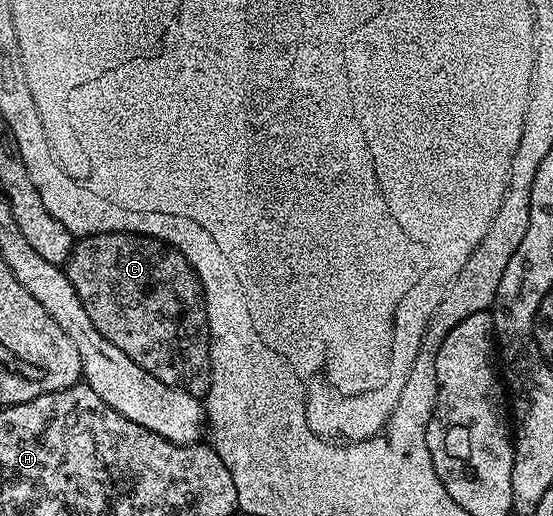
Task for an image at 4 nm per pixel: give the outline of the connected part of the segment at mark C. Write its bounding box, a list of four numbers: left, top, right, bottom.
[66,232,211,398]

